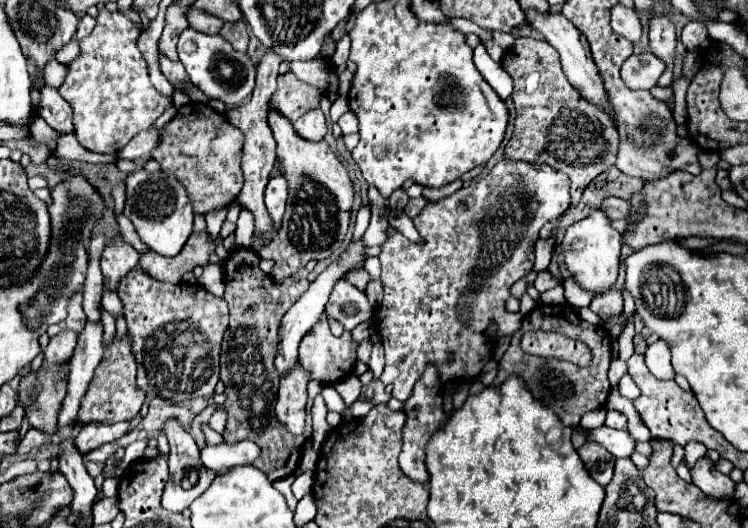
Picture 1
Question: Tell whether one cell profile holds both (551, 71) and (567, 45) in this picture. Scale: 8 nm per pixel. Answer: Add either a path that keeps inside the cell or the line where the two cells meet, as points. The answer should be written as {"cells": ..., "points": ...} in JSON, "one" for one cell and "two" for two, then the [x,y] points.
{"cells":"two","points":[[544,41],[547,41],[559,52],[564,75],[571,83],[571,86],[574,86],[587,102],[594,104],[601,112],[607,114],[614,121]]}

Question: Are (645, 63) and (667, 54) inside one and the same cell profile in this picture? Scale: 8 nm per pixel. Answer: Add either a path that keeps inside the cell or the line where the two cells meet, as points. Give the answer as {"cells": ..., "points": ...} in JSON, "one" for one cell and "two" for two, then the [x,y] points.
{"cells":"two","points":[[653,53],[667,65],[667,69],[659,78],[657,85]]}

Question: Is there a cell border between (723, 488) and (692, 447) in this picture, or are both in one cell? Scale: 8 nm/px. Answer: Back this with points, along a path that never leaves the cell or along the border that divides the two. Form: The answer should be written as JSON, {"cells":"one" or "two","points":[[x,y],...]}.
{"cells":"two","points":[[691,471],[695,467],[695,464],[701,458],[705,457]]}

